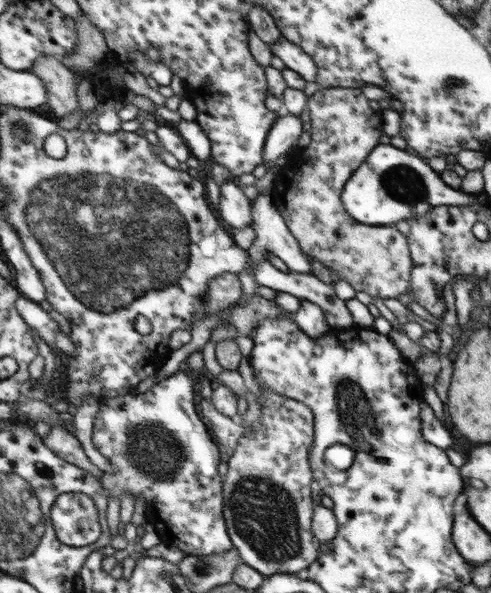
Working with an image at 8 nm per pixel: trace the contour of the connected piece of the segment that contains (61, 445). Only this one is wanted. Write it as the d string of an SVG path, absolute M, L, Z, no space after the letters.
M52 427L51 432L45 437L45 441L56 453L74 465L94 474L101 481L103 471L91 462L79 439L74 434L66 433L64 427Z

